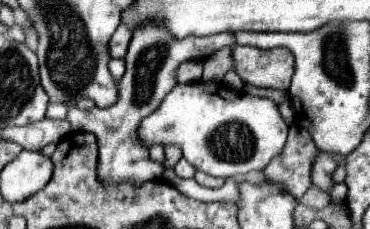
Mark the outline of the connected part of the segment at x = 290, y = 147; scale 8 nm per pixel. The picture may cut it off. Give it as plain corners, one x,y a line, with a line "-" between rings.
290,126
288,142
282,154
278,154
278,158
272,158
264,174
268,180
282,184
292,196
302,198
304,192
312,186
310,170
318,152
320,150
314,146
308,130
300,126

